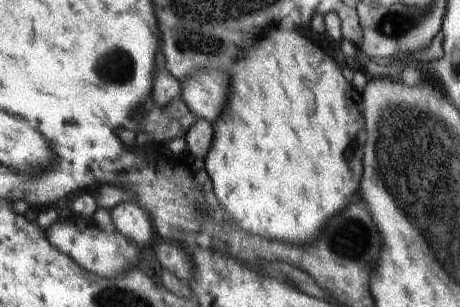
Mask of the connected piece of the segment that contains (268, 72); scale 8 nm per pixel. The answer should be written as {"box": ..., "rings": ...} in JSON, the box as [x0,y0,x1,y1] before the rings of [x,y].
{"box":[205,25,367,245],"rings":[[[279,25],[279,29],[271,31],[267,39],[261,39],[255,47],[251,47],[243,59],[237,61],[235,71],[233,71],[233,91],[229,95],[227,107],[223,111],[223,115],[217,119],[215,123],[215,141],[207,153],[205,159],[205,167],[213,179],[213,191],[223,207],[225,219],[231,221],[233,225],[241,227],[247,233],[259,235],[263,239],[275,239],[275,241],[289,241],[291,245],[307,245],[313,239],[317,239],[317,233],[321,227],[325,227],[325,223],[329,219],[333,219],[337,213],[341,213],[353,199],[353,195],[359,189],[361,183],[361,175],[363,175],[363,147],[365,147],[365,139],[367,139],[367,131],[365,131],[365,119],[363,119],[363,111],[359,107],[361,99],[353,99],[359,97],[355,93],[355,89],[351,85],[347,85],[347,81],[343,79],[339,67],[335,65],[333,59],[329,59],[329,55],[325,55],[321,49],[317,49],[313,43],[305,43],[307,39],[299,33],[295,33],[293,29],[289,31],[285,25]]]}

